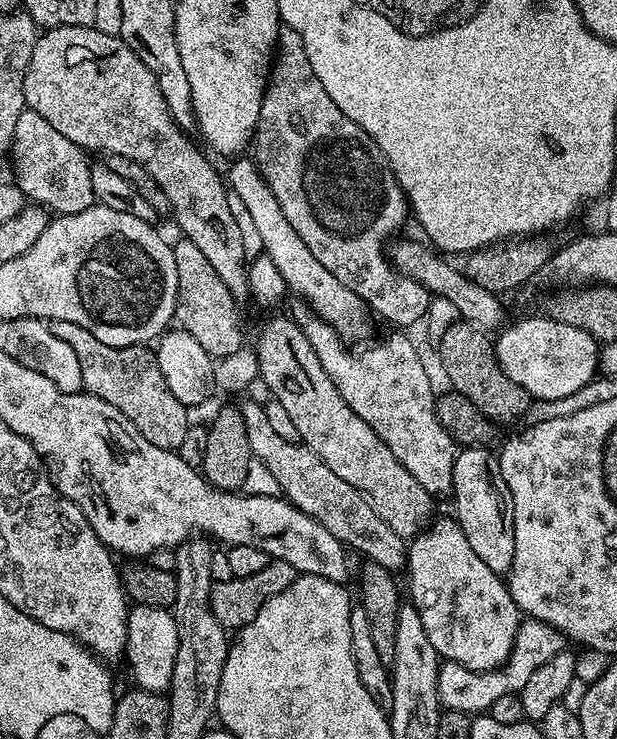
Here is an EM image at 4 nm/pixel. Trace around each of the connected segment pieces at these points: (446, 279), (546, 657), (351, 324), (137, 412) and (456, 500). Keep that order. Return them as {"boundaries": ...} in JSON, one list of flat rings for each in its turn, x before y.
{"boundaries":[[[397,239,388,250,388,258,393,269,406,277,414,278,431,295,444,296,454,302,460,311,461,321,485,330,493,330,492,328,496,327,499,329,505,323,504,308,500,305,501,297,497,293,475,284,473,280,464,275,459,267,454,268,442,260,444,258,441,255,432,254,433,249,431,247,428,249,426,246,425,243,417,240]],[[531,618,521,619,512,653,503,668,494,672,475,672,457,664,441,663,438,674,440,703,449,712,487,713,501,696,519,694,522,686,526,686,526,682,530,679,530,674,534,674,538,666,550,662,554,654,565,651,565,648,566,637,553,624]],[[236,158,229,163,233,164,226,171,227,187,231,195,242,198,242,206,246,206,250,219,262,238,263,255,268,256,274,266,278,266,278,274,282,274,288,292,307,304,319,319,325,320,341,337,348,339,349,336,356,340,359,336,366,335,368,316,370,317,368,305,362,298,358,298,358,294,354,294,354,290,350,290,350,286,342,286,342,282,338,282,338,278,334,278,334,274,330,274,330,270,326,270,326,266,322,266,322,262,310,254,306,242,302,242,300,235,294,231,294,226,290,226,282,206,278,206,278,198,274,198,274,190,270,190,266,178,262,178,255,159,240,159,244,158]],[[53,320,50,324,54,338,62,338,70,350,78,358,82,366,83,391,102,398,114,406,114,410,122,410,134,426,146,438,146,442,154,442,154,446,169,450,179,449,182,438,186,438,186,430,190,427,189,409,174,394,170,394,170,386,166,386,166,378,162,378,162,370,158,370,155,351,143,344,126,346,106,346,106,342,98,342,90,330,82,330,82,326,74,326,74,322]],[[464,446,456,453,452,471,450,499,456,507,454,519,459,524,470,550,490,566,490,570,507,574,514,562,514,514,508,499,508,487,500,473,500,462,495,451,483,446]]]}

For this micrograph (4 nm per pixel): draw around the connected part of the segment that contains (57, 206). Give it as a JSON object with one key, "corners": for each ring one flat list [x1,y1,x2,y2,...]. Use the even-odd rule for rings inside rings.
{"corners":[[25,107,17,119,10,149,14,182,25,199,56,213,81,213,95,203,93,182,90,179,91,161,87,153,70,139,63,137,46,118,34,109]]}

